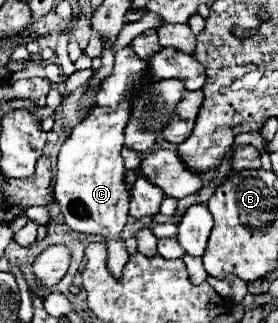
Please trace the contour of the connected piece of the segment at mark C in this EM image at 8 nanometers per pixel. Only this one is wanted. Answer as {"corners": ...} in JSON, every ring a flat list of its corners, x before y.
{"corners":[[129,102,105,110,95,104,61,146,55,174,55,200,61,206,65,224,83,234,101,234,107,238,107,268,115,278,121,278,123,266,129,262,129,252,121,238,129,216,129,188,123,182,125,166,121,158,129,110]]}

